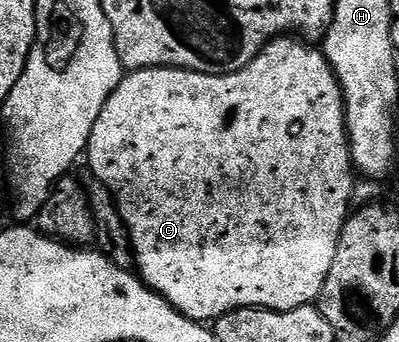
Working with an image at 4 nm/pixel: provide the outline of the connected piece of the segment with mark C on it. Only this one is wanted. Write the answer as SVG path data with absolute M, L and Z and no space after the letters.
M278 37L265 46L246 67L230 75L204 75L194 71L180 71L177 67L148 67L142 71L128 72L115 89L115 93L111 93L107 105L103 105L103 113L99 113L99 121L95 121L95 129L91 129L91 137L87 148L88 170L95 177L99 177L99 181L103 181L103 185L107 185L107 189L113 195L114 201L117 202L117 208L123 217L125 226L129 228L129 236L133 242L133 252L137 254L136 274L146 287L162 295L179 314L194 319L196 323L205 325L210 321L222 319L227 313L238 311L244 307L261 307L264 311L290 311L291 309L316 304L321 298L321 290L327 281L327 273L331 273L331 261L335 261L341 231L345 228L345 220L351 214L349 202L353 199L355 168L353 159L349 156L349 132L345 130L345 98L341 95L341 82L337 80L331 65L325 60L324 50L317 48L316 51L313 47L316 46L310 45L297 37Z

